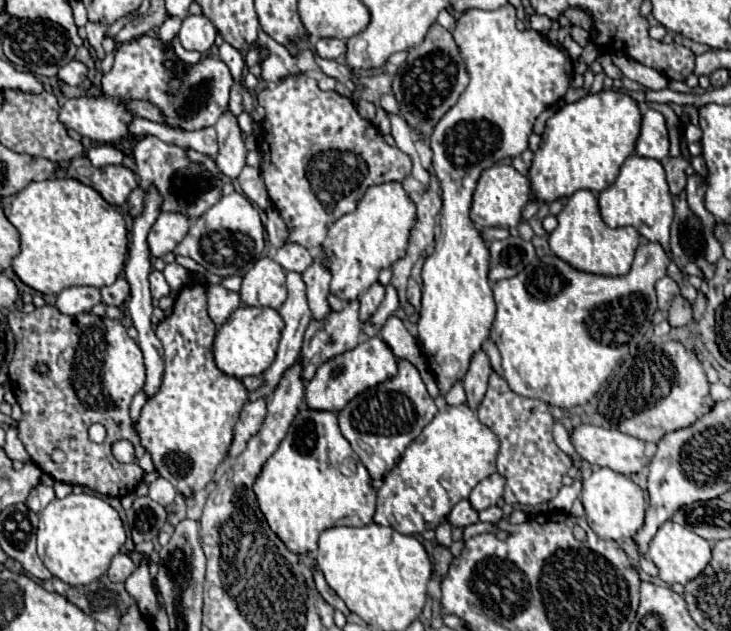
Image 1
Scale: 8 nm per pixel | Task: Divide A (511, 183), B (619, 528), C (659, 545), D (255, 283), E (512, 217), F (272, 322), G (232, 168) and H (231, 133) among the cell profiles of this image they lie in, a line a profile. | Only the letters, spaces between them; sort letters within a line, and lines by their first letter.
A E
B
C
D
F
G H

